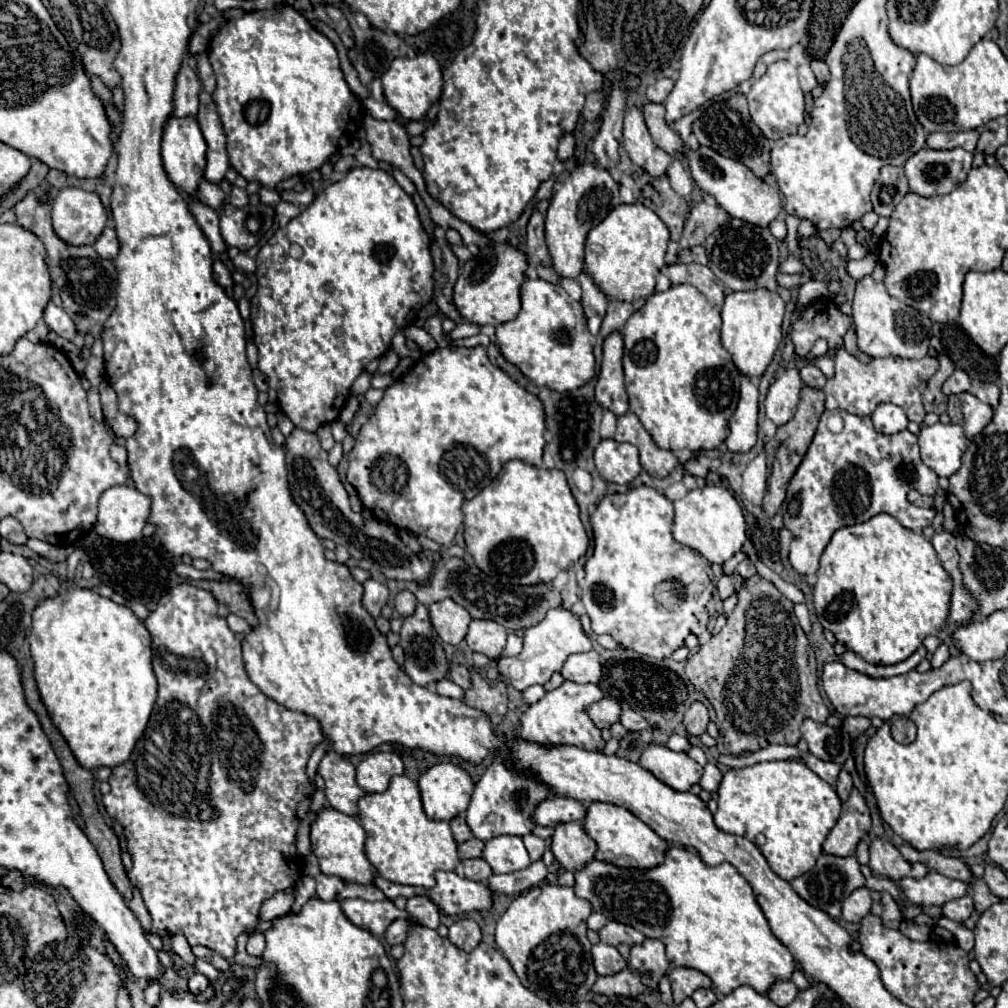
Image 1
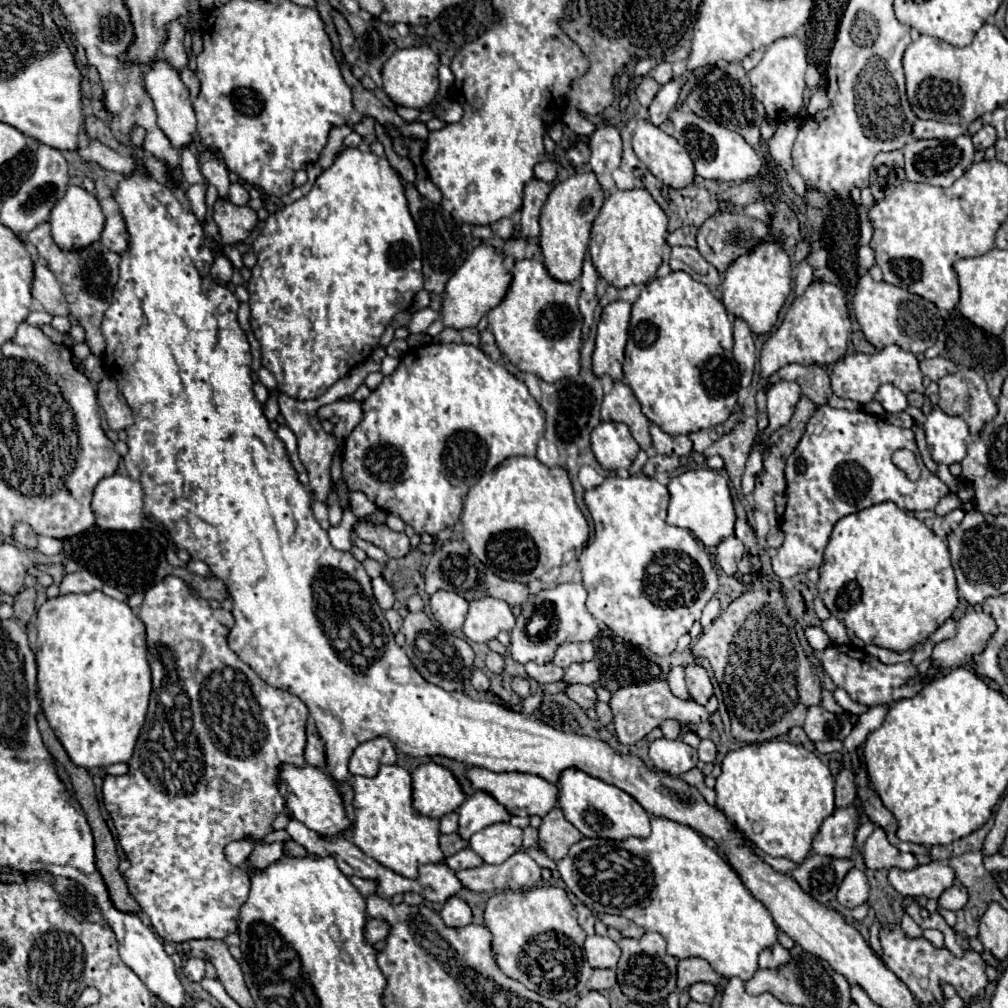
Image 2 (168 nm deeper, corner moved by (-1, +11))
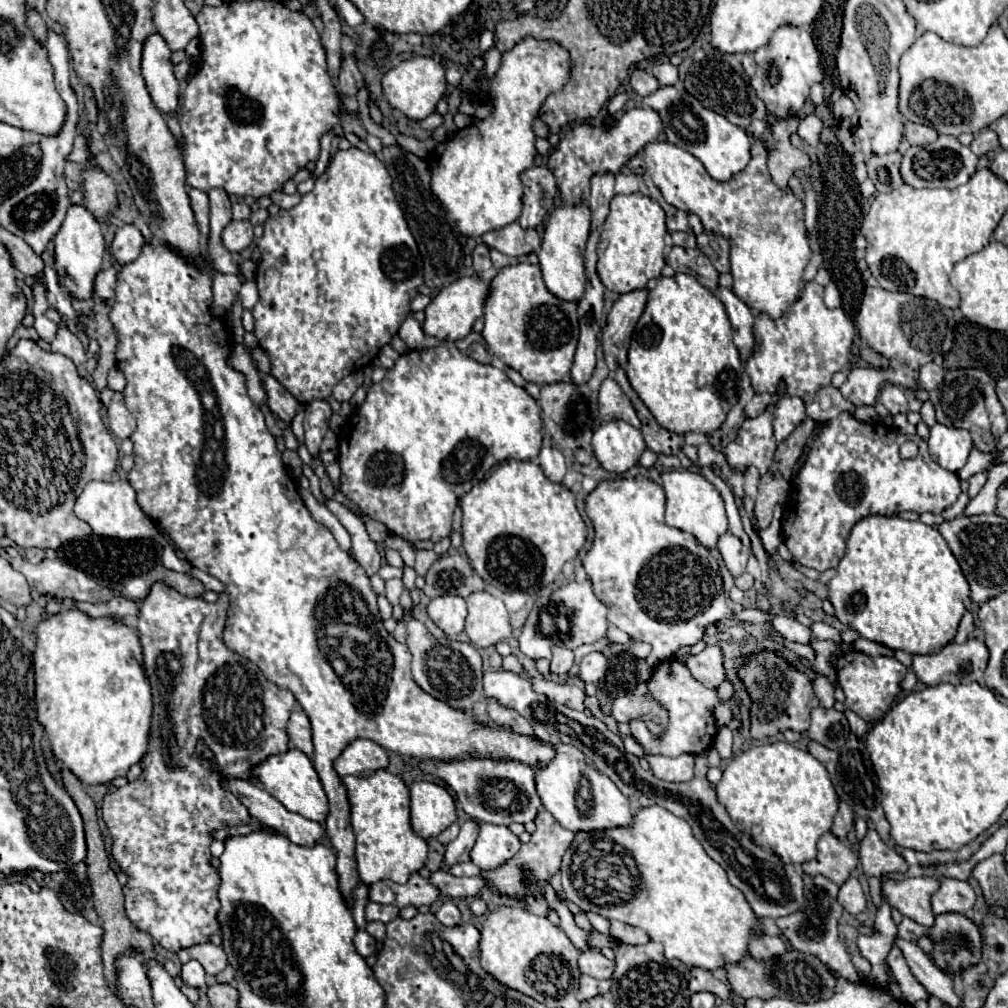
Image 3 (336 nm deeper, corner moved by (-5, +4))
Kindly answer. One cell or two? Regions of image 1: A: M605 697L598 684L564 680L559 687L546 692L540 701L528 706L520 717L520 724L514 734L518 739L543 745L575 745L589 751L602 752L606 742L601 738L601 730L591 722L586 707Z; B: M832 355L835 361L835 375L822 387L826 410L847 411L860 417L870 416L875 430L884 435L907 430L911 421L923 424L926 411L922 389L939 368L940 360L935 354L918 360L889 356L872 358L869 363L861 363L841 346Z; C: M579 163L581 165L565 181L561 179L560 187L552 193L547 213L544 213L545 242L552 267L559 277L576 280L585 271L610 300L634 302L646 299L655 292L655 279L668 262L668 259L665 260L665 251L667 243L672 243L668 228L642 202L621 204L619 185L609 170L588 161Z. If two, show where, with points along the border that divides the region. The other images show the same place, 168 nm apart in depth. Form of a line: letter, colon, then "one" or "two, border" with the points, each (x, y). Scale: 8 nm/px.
A: one
B: two, border (870, 416), (872, 411), (881, 402), (893, 402), (904, 412), (909, 421)
C: two, border (620, 204), (617, 204), (586, 235), (583, 245), (585, 270)

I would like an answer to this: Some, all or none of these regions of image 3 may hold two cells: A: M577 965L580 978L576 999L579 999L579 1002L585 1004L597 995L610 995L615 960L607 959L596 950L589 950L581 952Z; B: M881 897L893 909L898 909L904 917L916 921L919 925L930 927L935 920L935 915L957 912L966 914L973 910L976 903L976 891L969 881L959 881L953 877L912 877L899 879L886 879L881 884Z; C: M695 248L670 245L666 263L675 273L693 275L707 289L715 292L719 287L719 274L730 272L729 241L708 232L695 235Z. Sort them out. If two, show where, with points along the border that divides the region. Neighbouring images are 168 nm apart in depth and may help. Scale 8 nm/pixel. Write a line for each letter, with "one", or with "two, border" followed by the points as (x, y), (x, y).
A: two, border (580, 974), (588, 974), (598, 979), (610, 979)
B: two, border (938, 879), (937, 889), (930, 898), (931, 911), (934, 915)
C: two, border (695, 248), (709, 260), (718, 274)

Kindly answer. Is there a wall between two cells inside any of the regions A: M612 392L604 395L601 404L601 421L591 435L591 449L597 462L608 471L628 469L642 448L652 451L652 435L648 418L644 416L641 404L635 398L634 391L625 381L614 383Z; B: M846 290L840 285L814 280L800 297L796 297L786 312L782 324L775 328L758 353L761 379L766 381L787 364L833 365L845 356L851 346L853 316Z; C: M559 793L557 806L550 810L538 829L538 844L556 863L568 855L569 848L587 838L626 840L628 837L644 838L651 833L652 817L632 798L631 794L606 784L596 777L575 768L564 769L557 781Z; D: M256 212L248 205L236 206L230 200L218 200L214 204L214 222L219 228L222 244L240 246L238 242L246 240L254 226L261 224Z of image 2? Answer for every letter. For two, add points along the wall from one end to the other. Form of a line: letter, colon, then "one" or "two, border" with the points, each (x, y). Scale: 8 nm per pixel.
A: two, border (601, 421), (621, 421), (640, 448)
B: one
C: two, border (559, 804), (563, 816), (585, 836)
D: one

